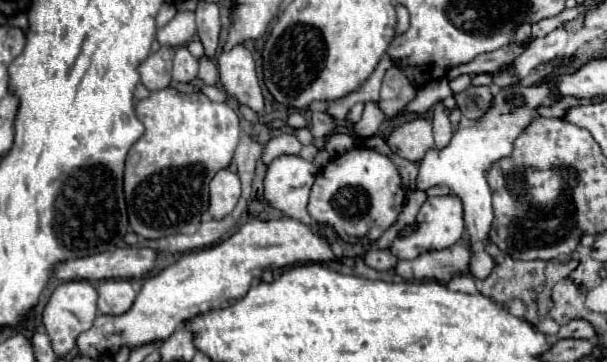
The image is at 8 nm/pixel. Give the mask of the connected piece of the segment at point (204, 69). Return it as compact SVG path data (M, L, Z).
M205 54L199 61L198 77L207 85L214 86L218 82L219 73L216 61L211 61Z

